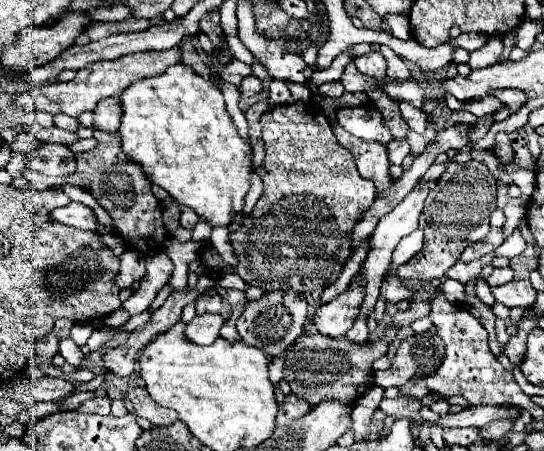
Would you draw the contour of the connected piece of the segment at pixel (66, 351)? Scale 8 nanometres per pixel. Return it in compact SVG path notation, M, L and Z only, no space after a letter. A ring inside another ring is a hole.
M61 338L59 340L59 354L67 360L67 364L71 364L75 368L85 360L83 350L71 338Z

